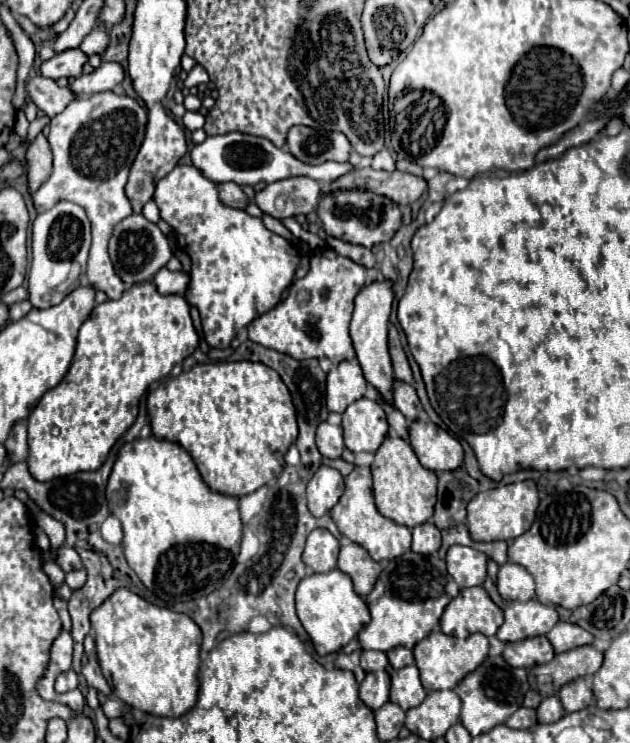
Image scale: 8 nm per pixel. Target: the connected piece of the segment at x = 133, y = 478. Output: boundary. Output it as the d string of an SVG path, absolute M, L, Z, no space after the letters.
M153 435L125 443L117 453L117 461L107 481L107 501L111 515L123 525L121 545L129 567L159 599L189 601L209 595L225 581L241 545L243 523L239 517L239 499L211 491L181 445L155 439Z

